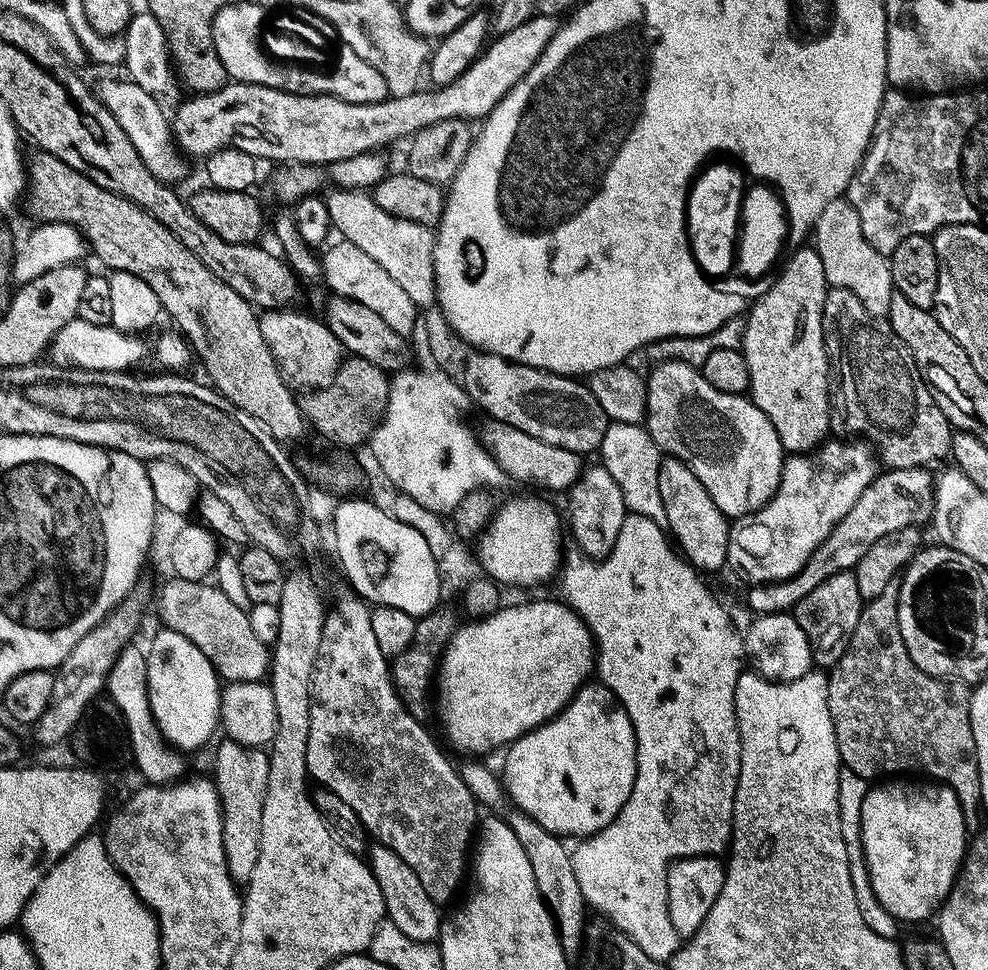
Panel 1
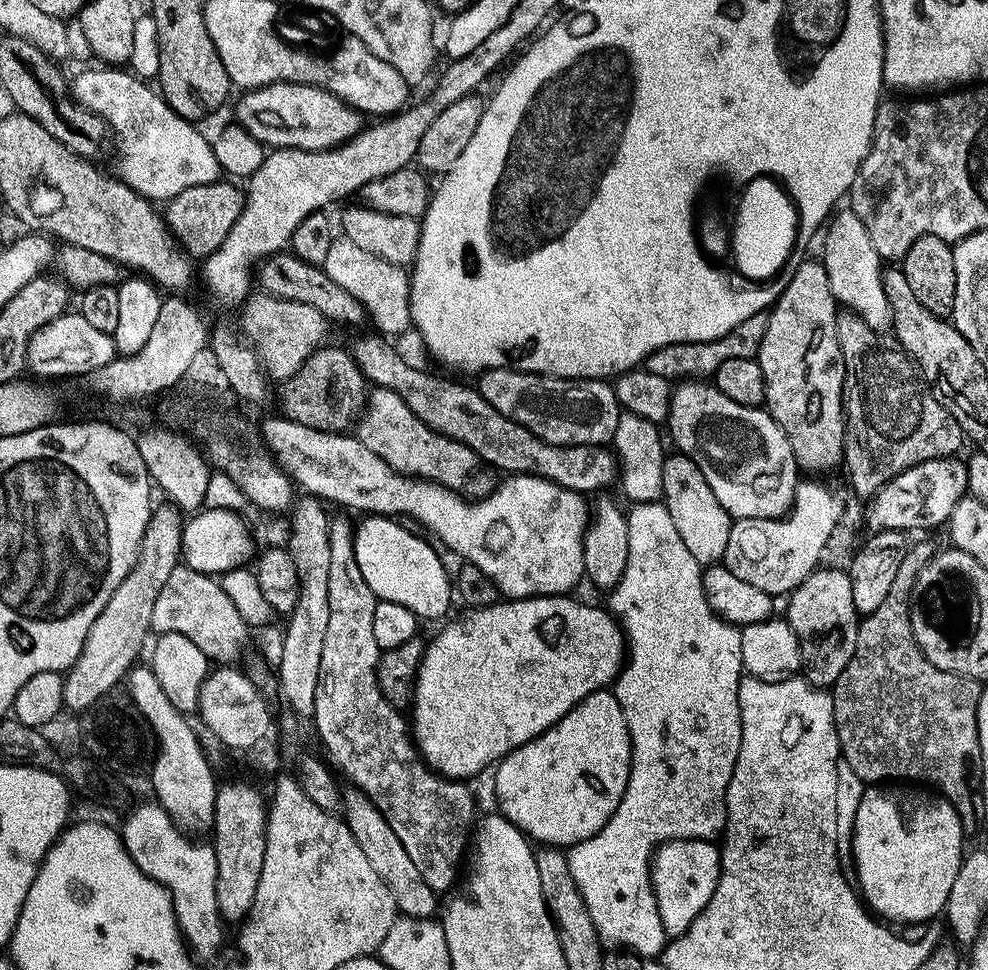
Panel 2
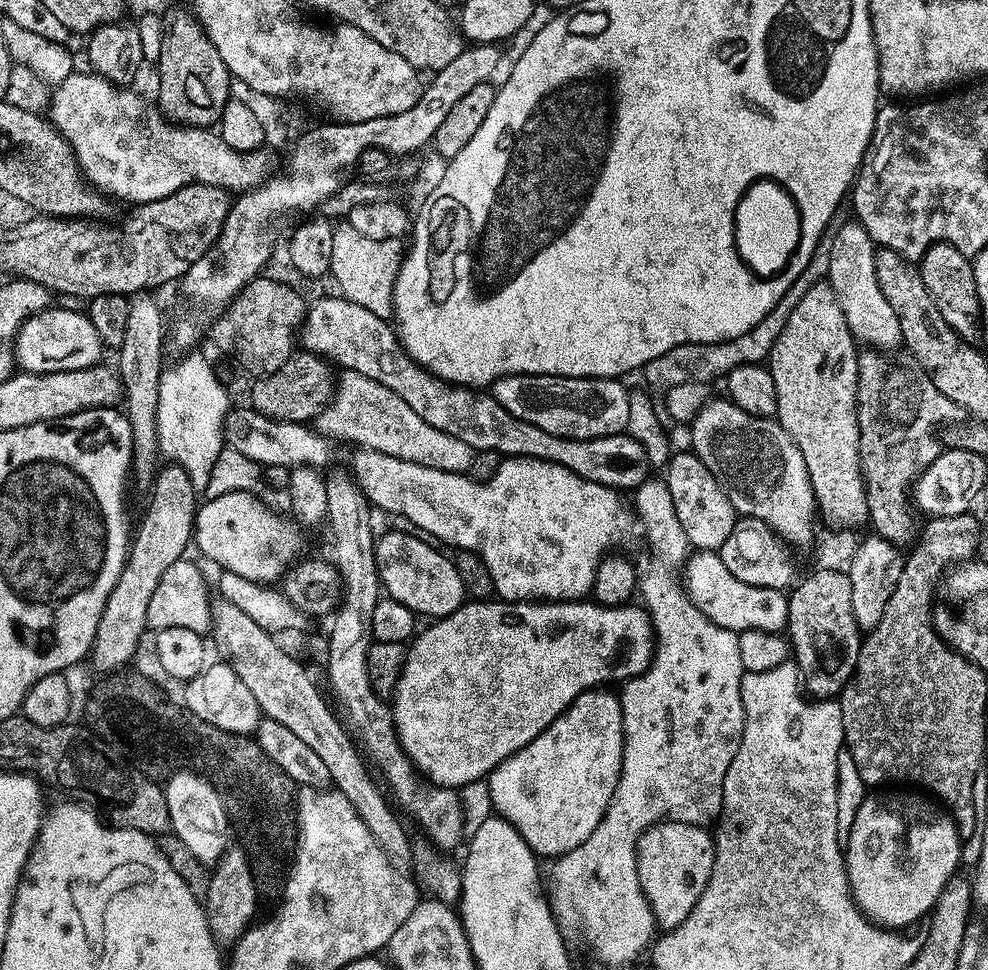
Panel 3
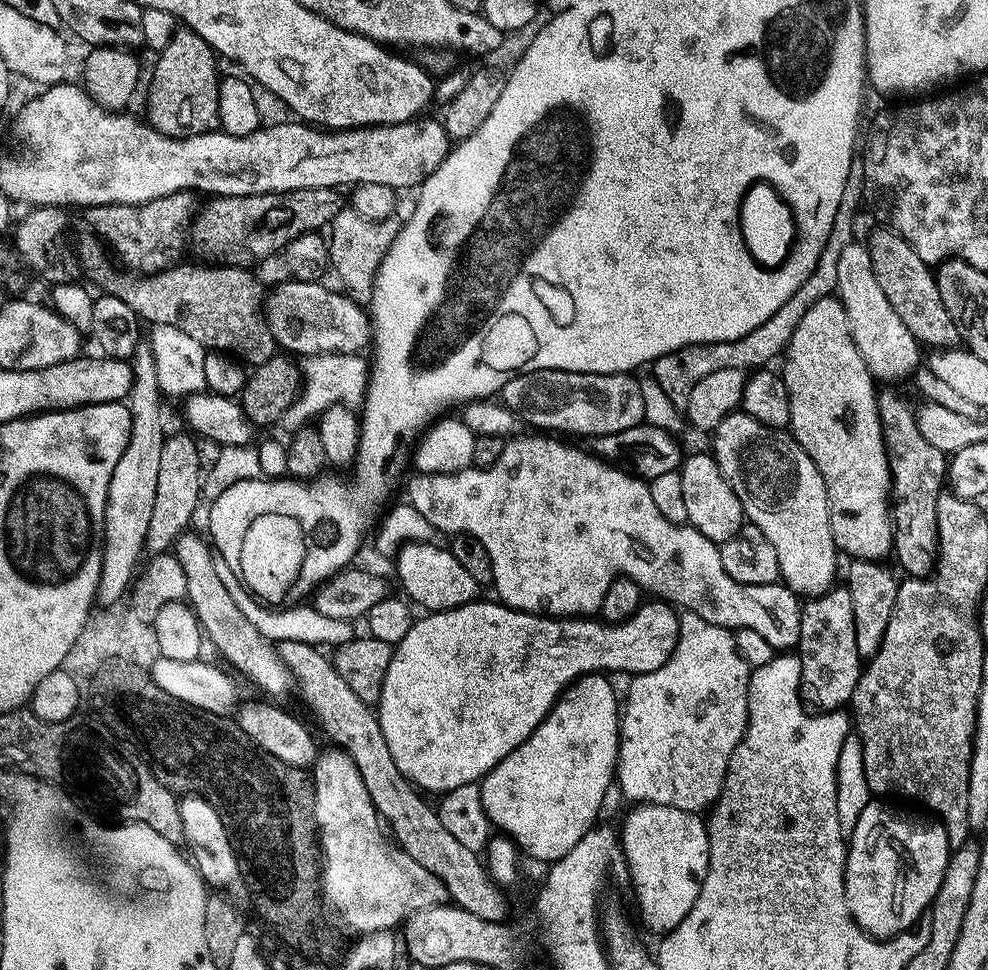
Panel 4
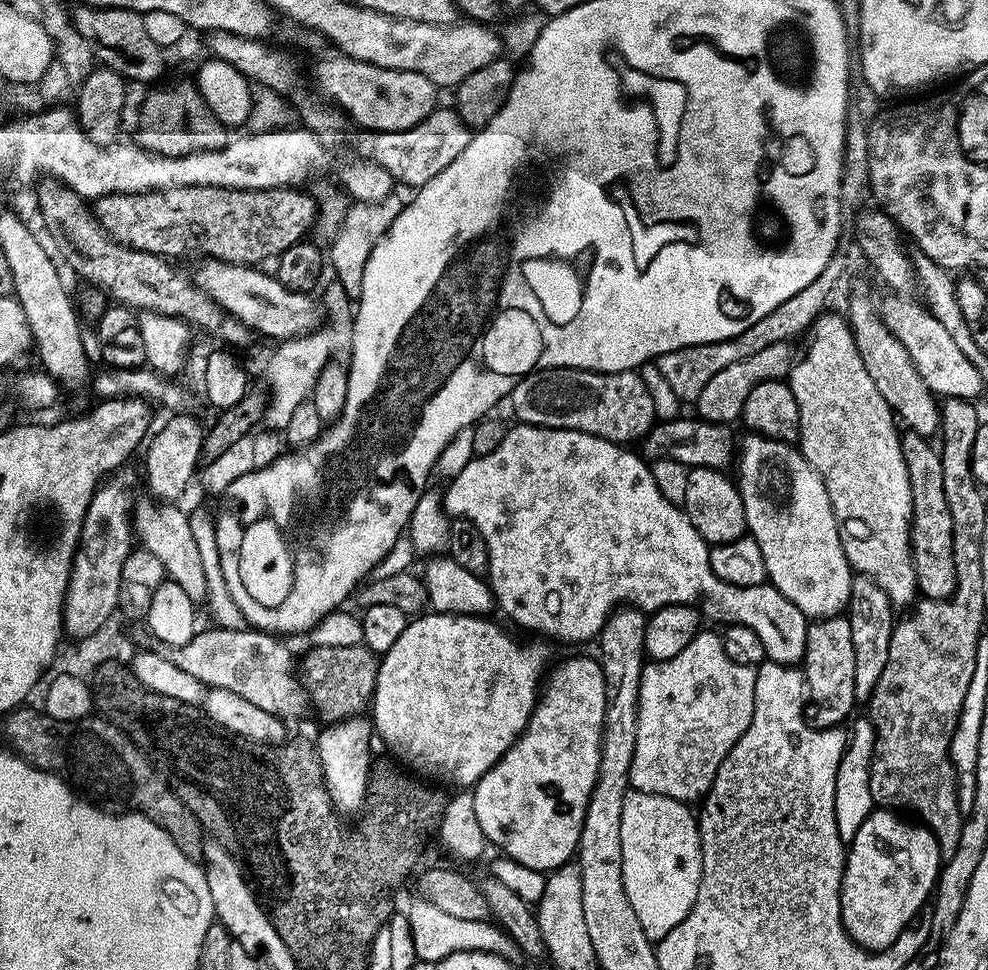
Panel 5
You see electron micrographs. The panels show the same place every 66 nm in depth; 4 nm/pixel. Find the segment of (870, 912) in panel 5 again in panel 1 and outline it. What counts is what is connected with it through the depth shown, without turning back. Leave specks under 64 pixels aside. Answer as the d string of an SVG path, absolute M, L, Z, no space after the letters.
M892 778L869 787L862 807L861 838L869 868L870 892L894 919L908 924L928 920L931 916L933 919L944 907L970 847L970 833L956 792L945 784L917 782L912 778Z

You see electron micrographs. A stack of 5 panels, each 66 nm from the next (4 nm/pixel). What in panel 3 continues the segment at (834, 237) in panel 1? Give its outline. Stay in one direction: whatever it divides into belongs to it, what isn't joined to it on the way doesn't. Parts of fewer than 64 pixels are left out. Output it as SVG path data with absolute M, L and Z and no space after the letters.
M845 223L838 238L834 238L834 254L830 258L828 280L834 294L838 294L842 314L846 314L846 322L857 341L869 349L888 354L893 351L891 348L900 348L904 340L898 317L878 286L875 270L877 251L878 245L870 238L870 234L866 234L860 223Z

